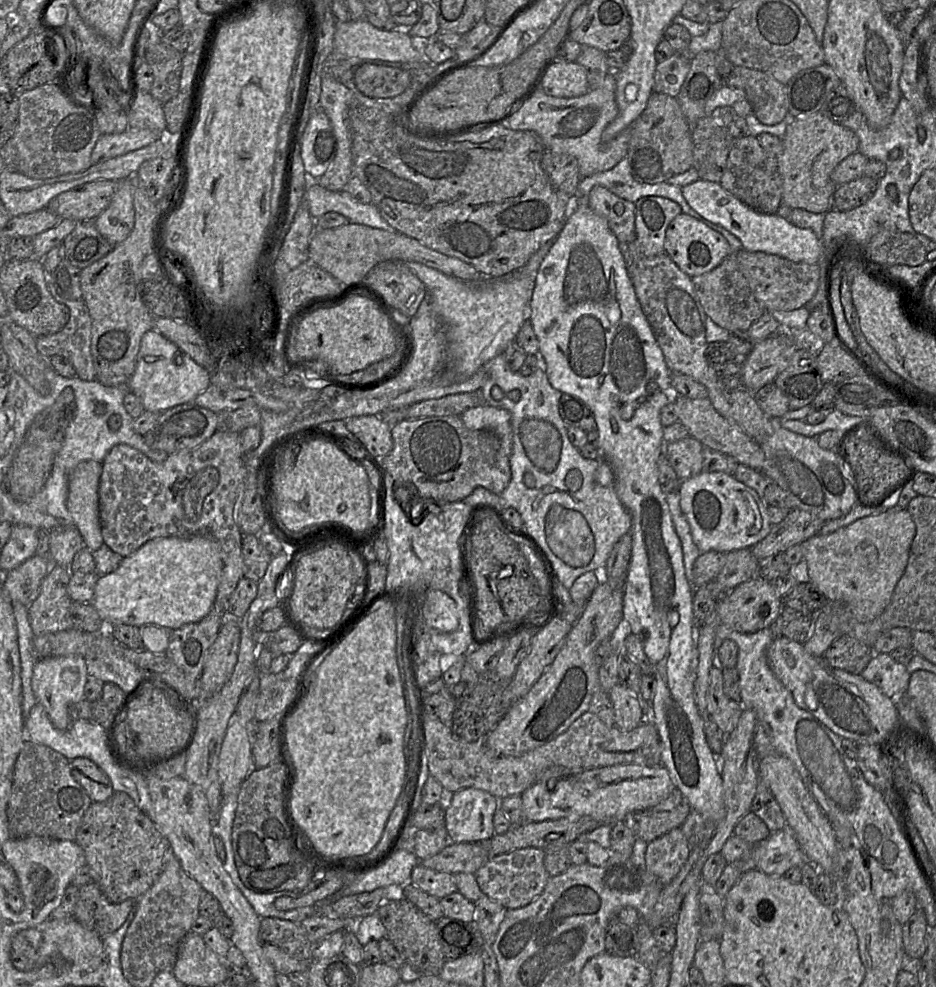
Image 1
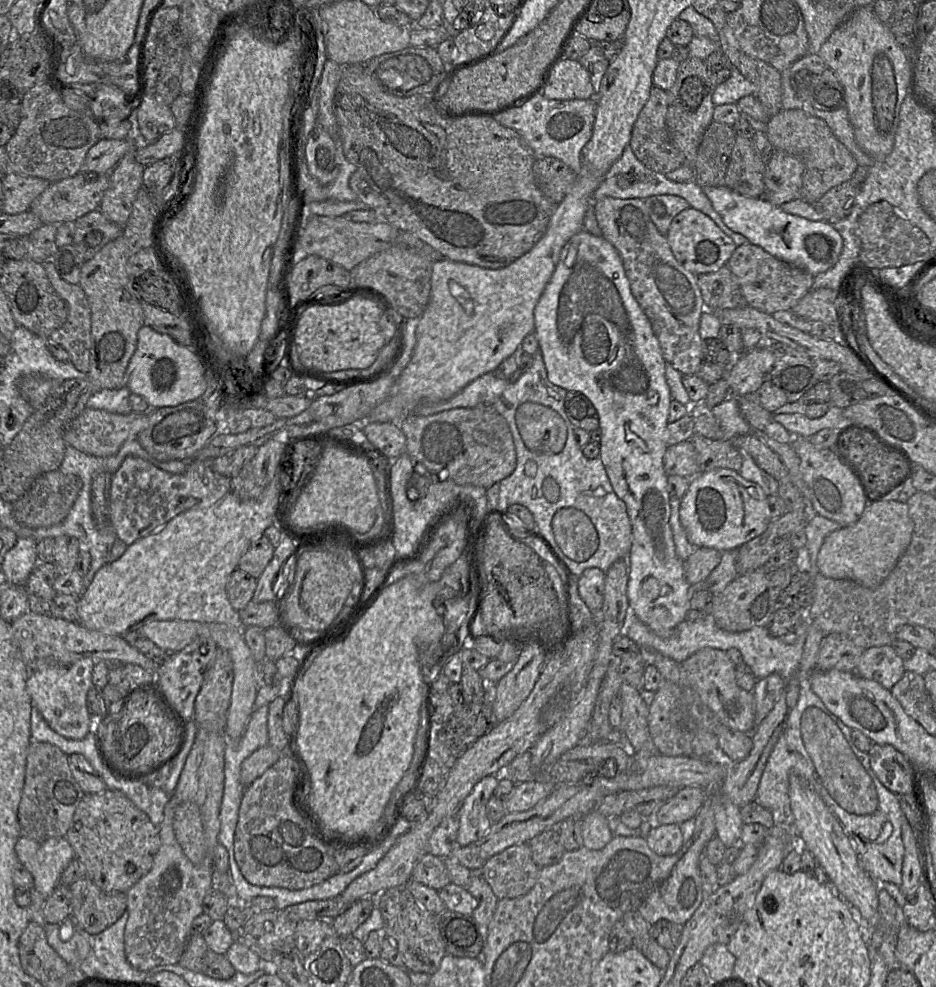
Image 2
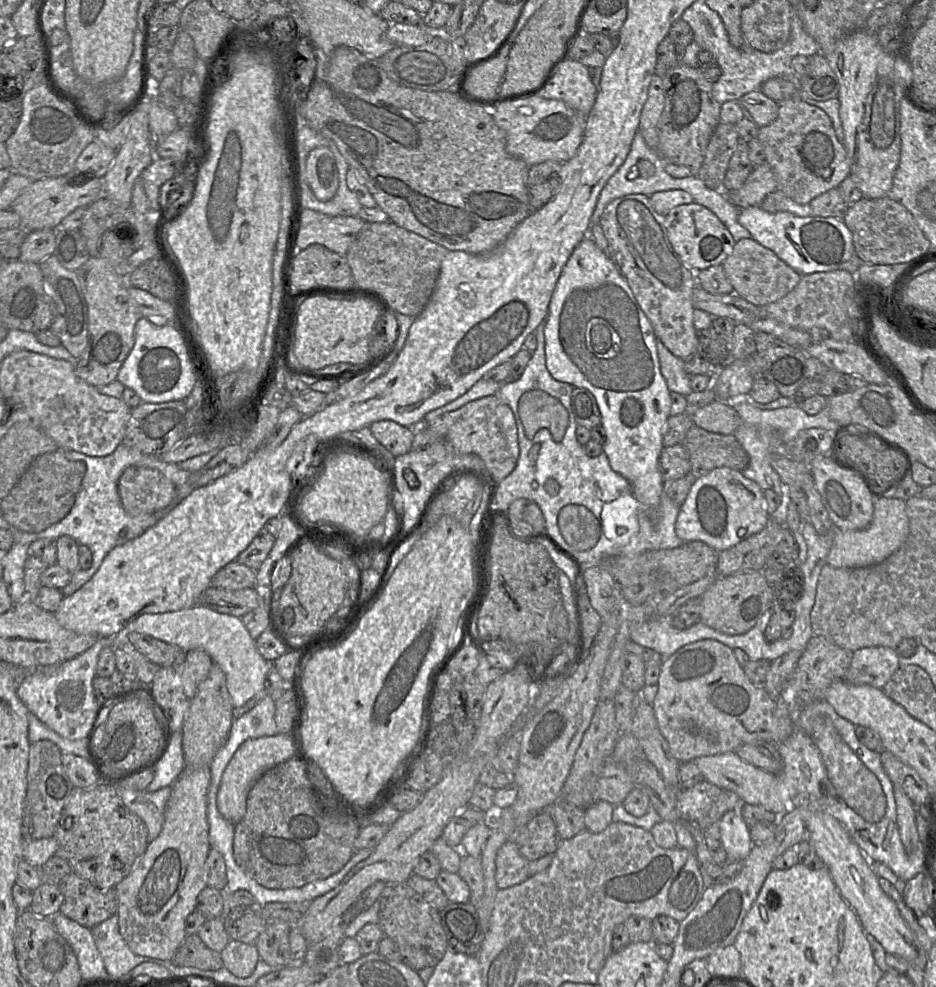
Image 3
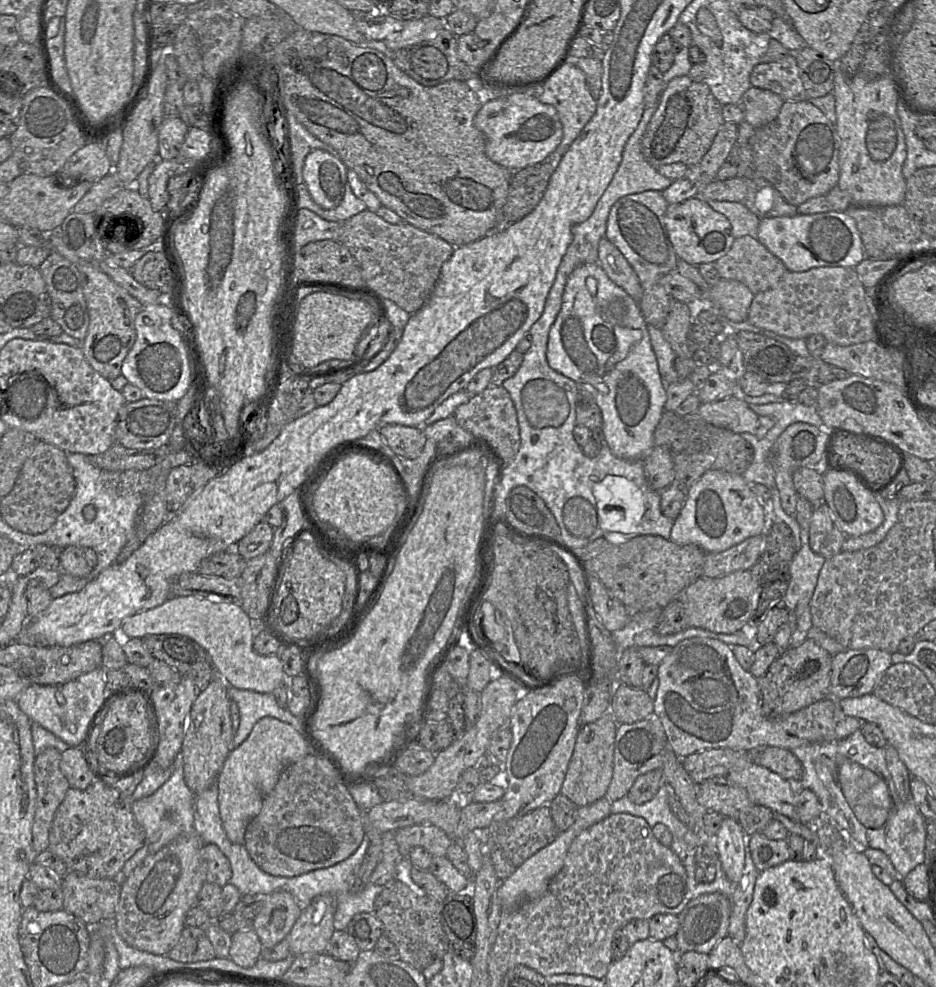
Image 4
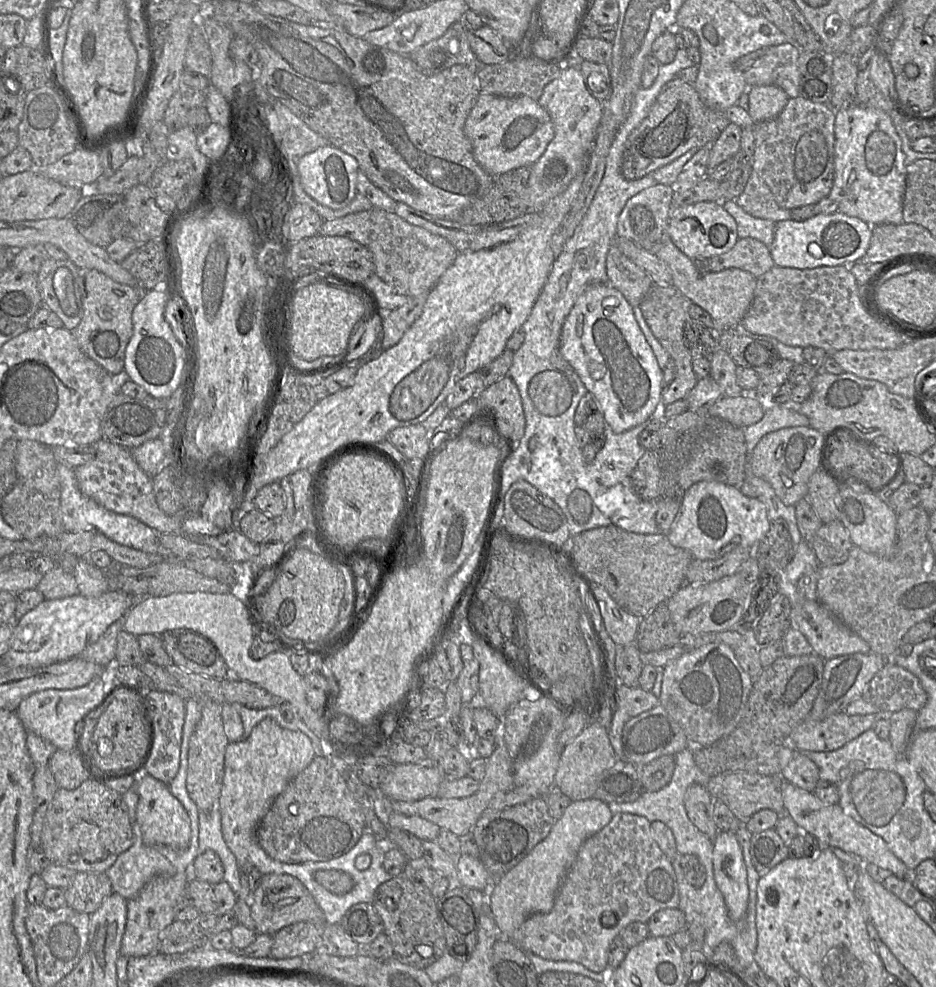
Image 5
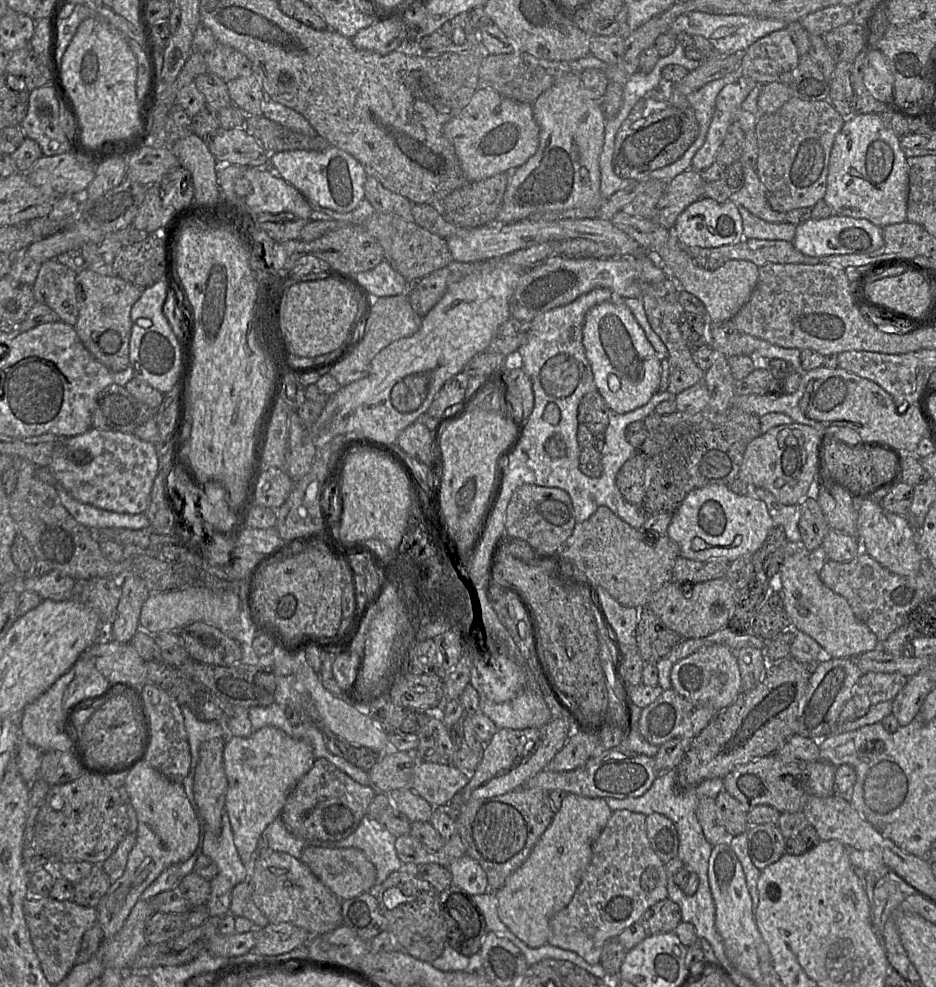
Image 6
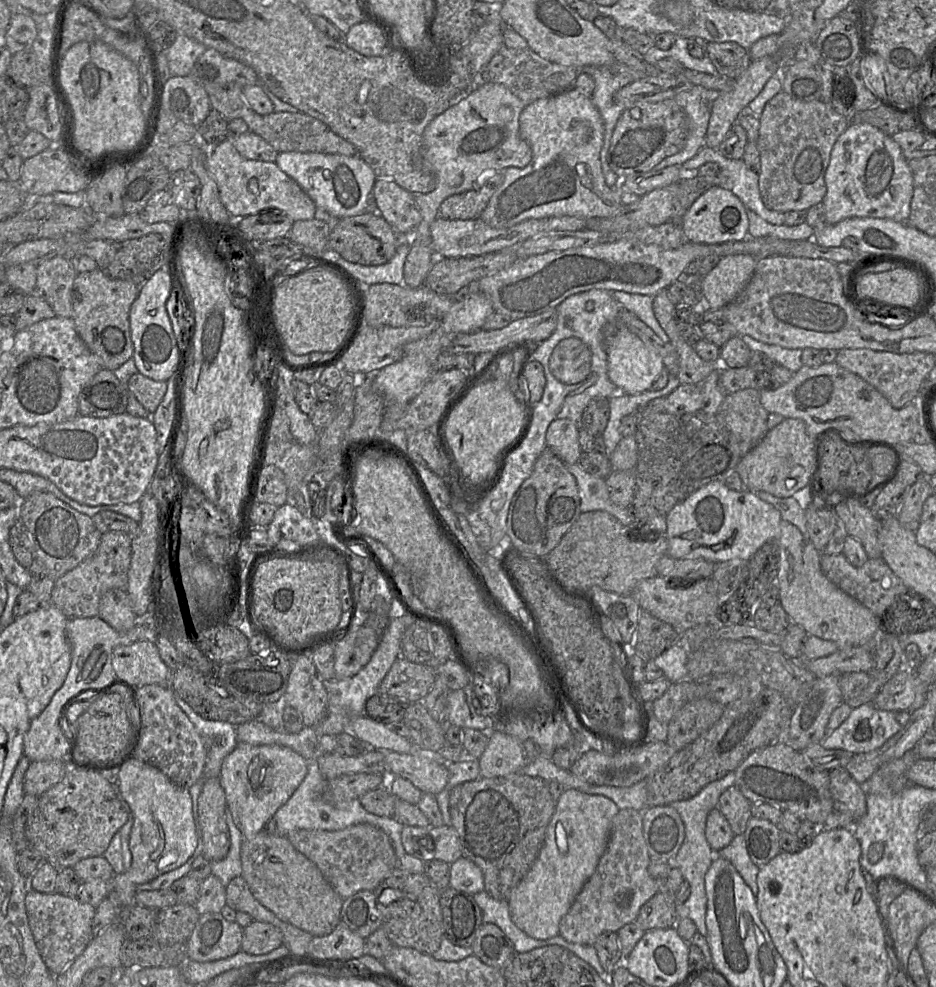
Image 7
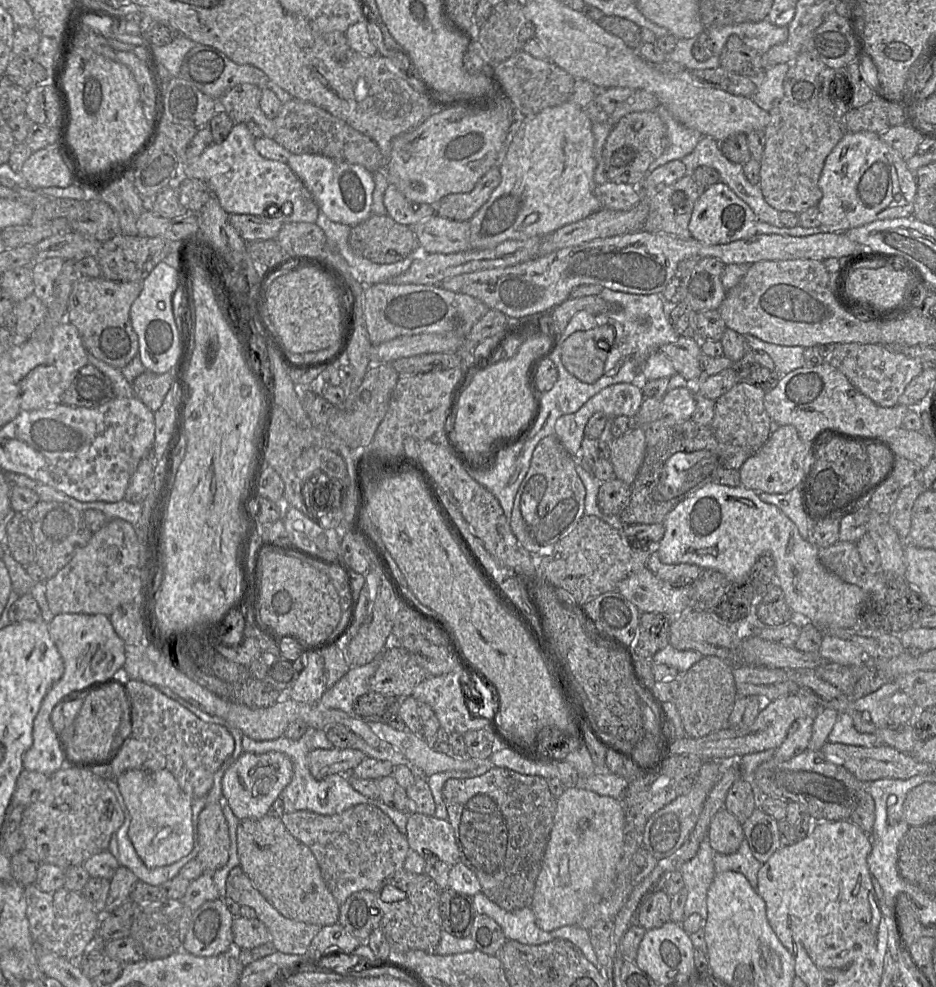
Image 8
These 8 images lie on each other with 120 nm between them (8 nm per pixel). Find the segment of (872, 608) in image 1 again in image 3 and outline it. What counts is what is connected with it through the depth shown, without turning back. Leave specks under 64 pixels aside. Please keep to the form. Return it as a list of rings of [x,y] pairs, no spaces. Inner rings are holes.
[[[875,498],[871,524],[861,530],[837,530],[826,563],[834,568],[876,565],[893,554],[907,539],[909,532],[906,501],[898,498]]]

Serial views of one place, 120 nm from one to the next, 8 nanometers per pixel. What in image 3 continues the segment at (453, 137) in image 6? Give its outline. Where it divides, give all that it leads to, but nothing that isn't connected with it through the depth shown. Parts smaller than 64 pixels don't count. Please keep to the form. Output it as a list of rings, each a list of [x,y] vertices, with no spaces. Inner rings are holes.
[[[536,95],[503,100],[497,102],[493,106],[484,104],[484,108],[485,106],[489,107],[489,111],[492,111],[492,116],[495,123],[506,134],[507,152],[512,156],[520,158],[529,166],[547,160],[553,160],[560,163],[566,162],[575,155],[579,145],[582,142],[586,116],[578,114],[571,107],[560,100],[543,99]]]

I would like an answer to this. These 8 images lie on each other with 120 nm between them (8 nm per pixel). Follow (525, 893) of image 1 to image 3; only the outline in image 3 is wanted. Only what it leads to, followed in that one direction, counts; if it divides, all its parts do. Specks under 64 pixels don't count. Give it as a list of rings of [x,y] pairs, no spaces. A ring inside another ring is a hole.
[[[508,840],[497,851],[495,880],[498,889],[506,889],[527,880],[529,861],[521,856],[514,840]]]

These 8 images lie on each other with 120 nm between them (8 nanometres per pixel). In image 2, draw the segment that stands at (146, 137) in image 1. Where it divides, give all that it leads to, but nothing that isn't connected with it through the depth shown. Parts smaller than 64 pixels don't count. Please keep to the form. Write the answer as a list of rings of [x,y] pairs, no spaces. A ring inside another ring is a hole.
[[[132,137],[99,139],[87,152],[79,173],[109,174],[132,148]]]

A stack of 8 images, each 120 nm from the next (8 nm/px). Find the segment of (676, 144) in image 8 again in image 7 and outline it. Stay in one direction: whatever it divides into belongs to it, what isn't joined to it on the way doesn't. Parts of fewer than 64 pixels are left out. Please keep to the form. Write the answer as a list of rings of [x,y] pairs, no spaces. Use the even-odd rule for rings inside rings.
[[[693,86],[690,90],[681,92],[674,97],[674,101],[688,117],[688,137],[682,150],[666,157],[653,169],[660,170],[672,165],[681,166],[704,146],[711,107],[718,93],[702,86]]]

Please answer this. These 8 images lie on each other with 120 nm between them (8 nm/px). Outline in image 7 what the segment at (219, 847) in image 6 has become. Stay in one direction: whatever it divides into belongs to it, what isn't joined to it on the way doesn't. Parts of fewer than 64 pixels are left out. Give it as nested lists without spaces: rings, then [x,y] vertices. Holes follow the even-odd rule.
[[[226,805],[225,819],[230,832],[230,848],[227,855],[217,861],[211,861],[211,874],[218,877],[223,886],[228,886],[229,882],[237,877],[241,876],[242,863],[241,863],[241,846],[243,842],[243,836],[235,825],[231,811]]]

